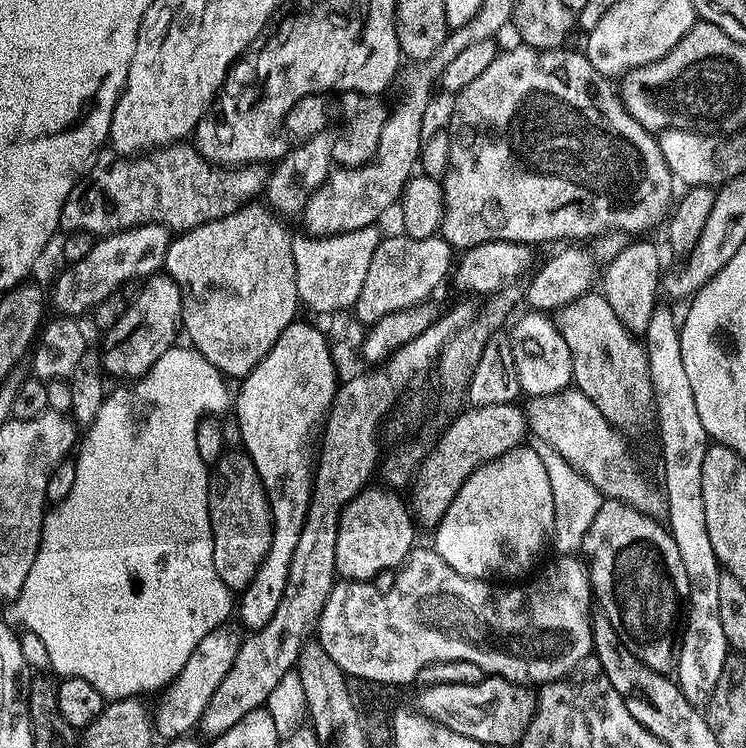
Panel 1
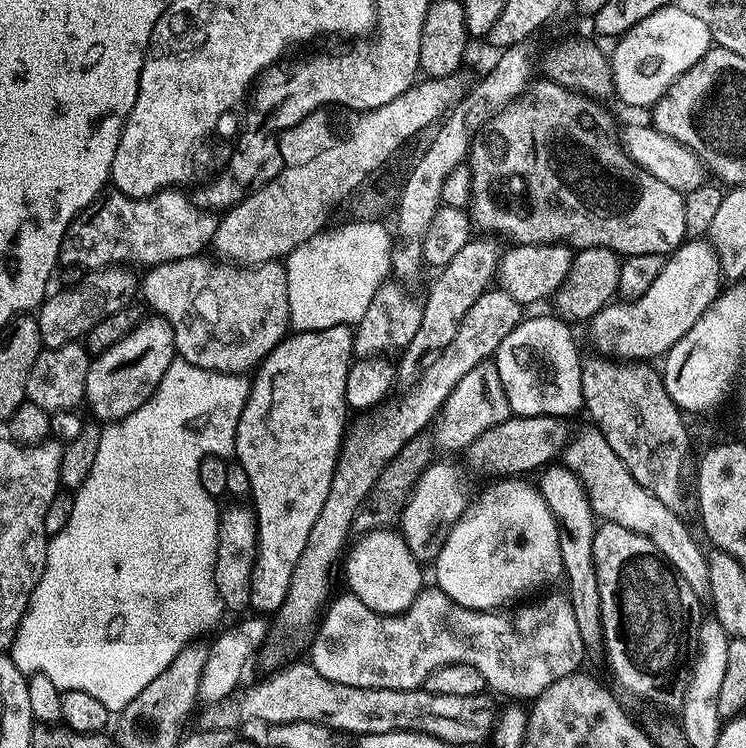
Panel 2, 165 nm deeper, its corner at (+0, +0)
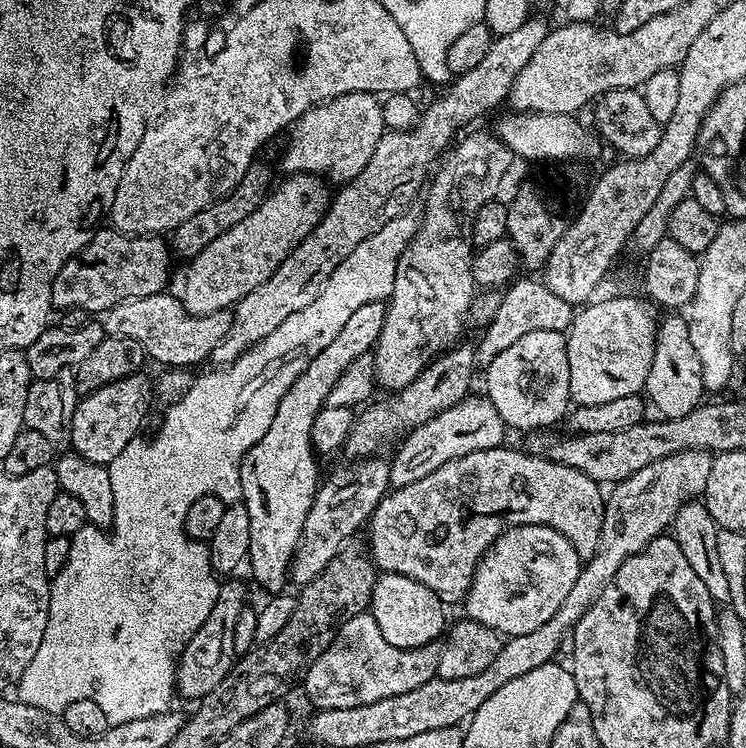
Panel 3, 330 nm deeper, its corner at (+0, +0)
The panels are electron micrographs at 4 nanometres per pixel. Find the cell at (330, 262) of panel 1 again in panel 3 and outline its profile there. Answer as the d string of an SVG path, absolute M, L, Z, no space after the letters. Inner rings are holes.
M405 210L398 218L386 222L386 226L382 226L382 230L378 230L378 234L370 234L370 238L366 238L366 242L360 243L354 249L354 254L350 254L350 258L346 258L346 262L342 262L342 266L338 266L338 270L334 270L334 274L330 274L330 282L324 287L322 294L318 294L318 298L314 298L314 302L310 302L310 306L296 311L295 314L290 314L290 318L286 318L286 322L282 322L282 326L278 326L278 330L266 334L266 338L262 338L262 342L245 350L233 364L217 367L215 369L217 372L204 372L200 377L197 375L193 379L192 385L186 390L186 394L182 394L180 400L175 400L173 404L167 405L168 413L165 414L164 421L160 424L160 433L153 440L144 440L145 438L131 440L126 446L126 450L122 450L122 454L118 454L118 458L114 458L114 462L107 465L110 486L114 488L114 518L110 525L112 533L108 533L108 530L100 526L85 526L79 528L71 536L72 545L68 551L66 566L62 566L62 570L55 573L50 580L50 610L46 622L46 634L42 634L42 646L38 646L38 654L34 654L34 658L30 658L30 666L26 666L26 670L18 682L18 689L20 688L18 698L23 704L38 706L38 710L63 714L66 706L70 706L70 702L93 700L98 702L98 706L102 706L109 725L134 722L134 718L150 718L159 712L167 712L173 707L174 669L178 661L178 649L183 641L189 640L196 633L198 626L202 626L202 622L206 622L210 610L214 610L214 602L218 602L218 590L221 585L218 573L212 568L209 545L199 540L193 540L184 532L186 510L190 510L190 506L194 506L194 502L203 496L216 496L219 500L224 501L225 505L237 503L243 497L244 491L240 477L242 458L250 450L250 446L254 446L254 442L258 442L258 438L262 438L262 434L266 434L266 430L270 430L270 422L274 422L274 414L278 414L278 402L282 402L286 390L290 390L290 386L302 375L306 366L310 366L310 362L314 358L318 358L318 354L322 350L326 350L326 346L330 346L330 342L334 342L334 338L338 338L338 333L341 332L342 326L346 326L346 322L350 322L354 310L366 306L366 302L387 301L391 296L394 290L394 274L398 270L398 260L402 258L408 243L416 236L418 216L417 213L414 213L415 211Z

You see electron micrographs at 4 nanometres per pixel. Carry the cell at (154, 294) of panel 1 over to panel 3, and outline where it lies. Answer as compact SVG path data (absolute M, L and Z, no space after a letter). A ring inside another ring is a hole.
M144 374L118 378L77 399L70 429L71 451L95 464L112 464L129 442L141 435L140 427L148 416L151 400L154 400L154 384Z

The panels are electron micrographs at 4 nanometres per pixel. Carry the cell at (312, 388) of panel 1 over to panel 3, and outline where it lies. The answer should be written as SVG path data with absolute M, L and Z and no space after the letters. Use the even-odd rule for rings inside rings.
M381 301L366 302L359 310L354 310L350 322L342 326L338 338L326 346L306 366L306 370L286 390L282 402L278 402L278 414L270 422L270 430L250 446L250 450L240 463L240 477L244 491L242 503L250 516L250 546L246 559L247 567L252 567L252 576L268 591L280 594L285 591L284 583L290 580L290 569L294 550L300 541L302 526L306 526L306 514L316 497L316 489L322 483L320 468L316 465L318 453L312 447L311 426L328 399L334 382L342 378L342 370L354 362L354 358L367 356L375 349L382 334L387 307Z

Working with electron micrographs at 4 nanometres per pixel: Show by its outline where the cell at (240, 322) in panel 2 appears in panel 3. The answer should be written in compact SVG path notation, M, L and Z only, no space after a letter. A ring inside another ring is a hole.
M165 290L137 300L123 300L118 306L103 313L105 333L118 338L134 338L142 342L144 355L149 361L157 360L172 370L188 370L191 364L200 364L211 357L213 350L228 337L232 325L231 311L210 313L208 316L192 316L184 308L179 295L171 296Z

